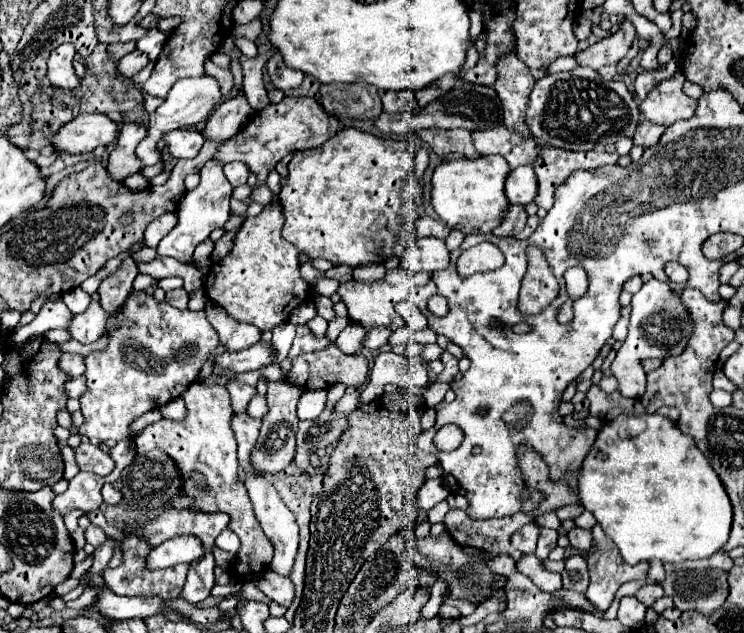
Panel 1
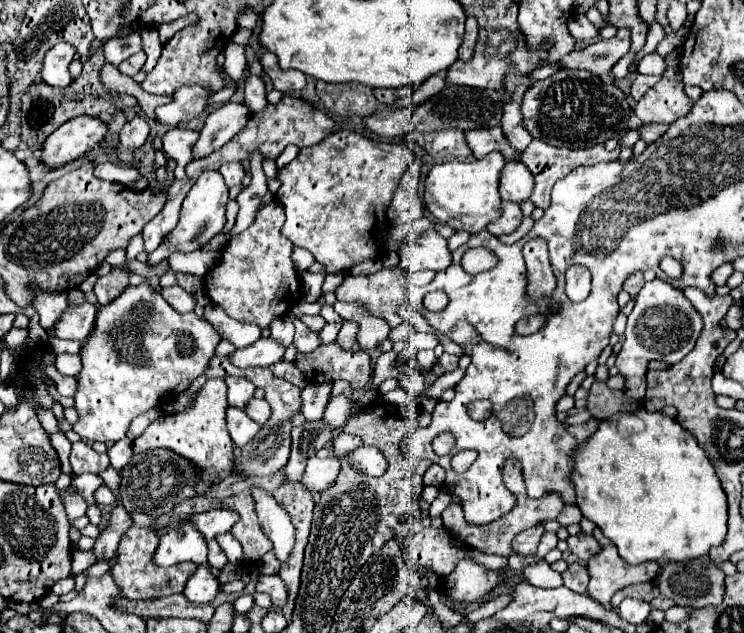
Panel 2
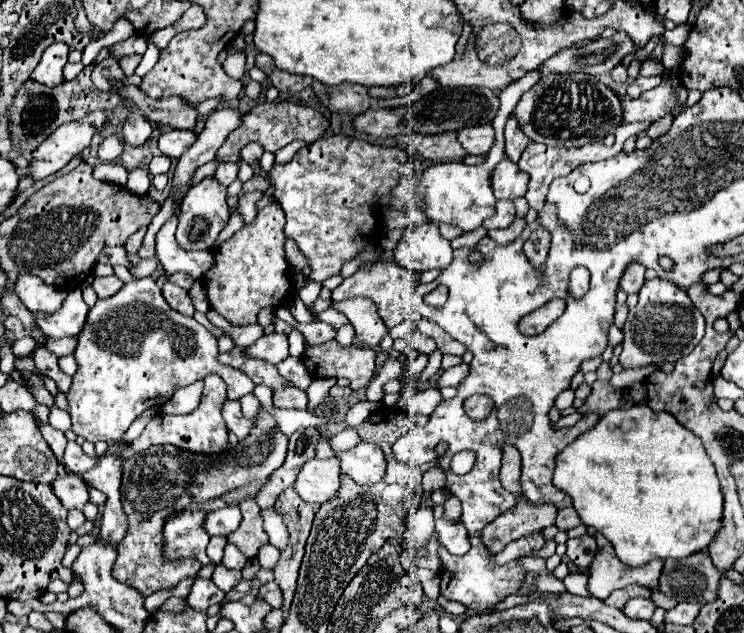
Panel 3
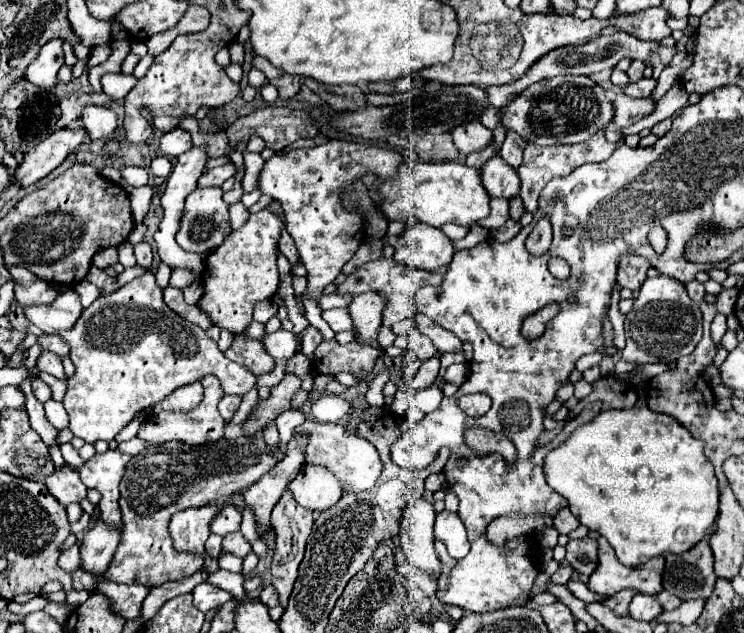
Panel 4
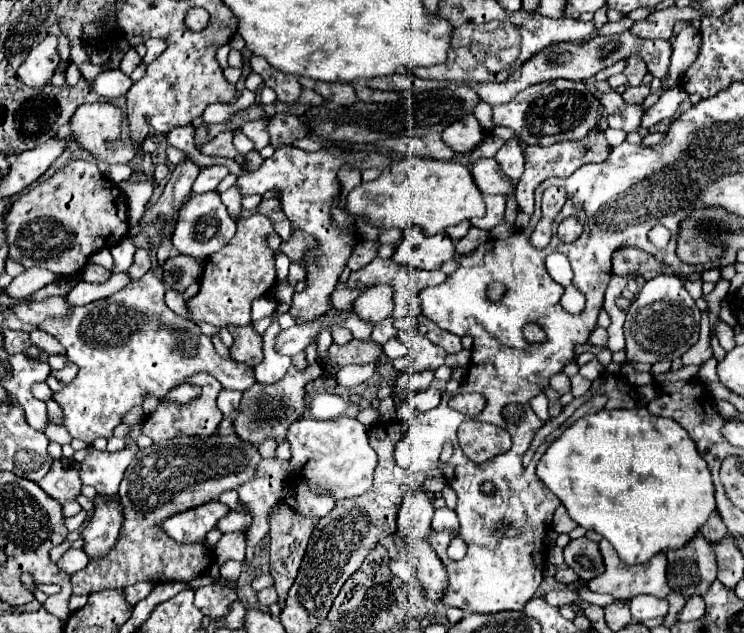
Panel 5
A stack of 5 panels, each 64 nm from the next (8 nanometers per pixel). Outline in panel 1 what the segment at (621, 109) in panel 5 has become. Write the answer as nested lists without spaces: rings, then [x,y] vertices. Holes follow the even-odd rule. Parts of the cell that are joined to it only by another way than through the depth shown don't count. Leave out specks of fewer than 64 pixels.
[[[676,72],[676,76],[662,80],[640,104],[640,116],[654,124],[670,126],[676,120],[686,120],[694,116],[696,100],[686,96],[680,88],[684,82],[684,74]]]

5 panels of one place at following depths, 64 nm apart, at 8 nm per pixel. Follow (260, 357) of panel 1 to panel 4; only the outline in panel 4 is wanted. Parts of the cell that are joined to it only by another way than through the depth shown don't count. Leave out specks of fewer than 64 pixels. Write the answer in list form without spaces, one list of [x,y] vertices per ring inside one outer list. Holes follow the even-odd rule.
[[[278,330],[274,334],[266,334],[262,338],[266,352],[272,358],[292,358],[298,352],[298,344],[300,344],[302,334],[294,334],[288,330]]]

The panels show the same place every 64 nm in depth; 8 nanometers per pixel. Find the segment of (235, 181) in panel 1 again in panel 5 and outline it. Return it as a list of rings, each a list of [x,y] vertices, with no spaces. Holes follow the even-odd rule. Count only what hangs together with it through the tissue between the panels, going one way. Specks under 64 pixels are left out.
[[[210,166],[210,168],[202,168],[200,176],[196,178],[192,192],[194,194],[204,194],[204,192],[212,192],[218,188],[218,184],[222,182],[222,178],[228,174],[228,168],[224,166]]]

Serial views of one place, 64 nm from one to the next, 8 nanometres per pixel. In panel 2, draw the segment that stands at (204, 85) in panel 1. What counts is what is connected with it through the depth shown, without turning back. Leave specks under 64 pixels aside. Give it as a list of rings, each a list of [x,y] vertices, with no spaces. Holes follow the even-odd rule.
[[[181,86],[170,104],[158,106],[154,112],[164,126],[186,126],[192,118],[204,112],[210,94],[200,86]]]

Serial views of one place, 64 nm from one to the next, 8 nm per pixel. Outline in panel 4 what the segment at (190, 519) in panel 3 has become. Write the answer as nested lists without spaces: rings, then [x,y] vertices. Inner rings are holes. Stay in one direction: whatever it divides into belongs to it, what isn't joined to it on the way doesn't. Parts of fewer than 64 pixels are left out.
[[[224,506],[188,508],[182,512],[176,512],[168,524],[168,532],[174,540],[174,548],[180,552],[194,552],[194,554],[204,556],[208,574],[214,574],[218,570],[218,562],[206,554],[204,542],[208,540],[210,524],[216,512],[222,512],[222,508]]]

